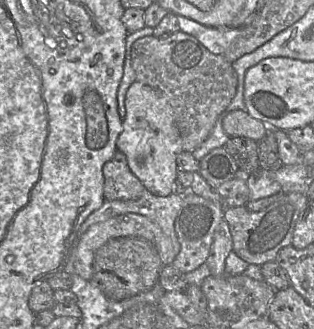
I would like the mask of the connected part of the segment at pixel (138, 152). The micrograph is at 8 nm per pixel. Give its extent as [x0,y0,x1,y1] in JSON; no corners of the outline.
[117,80,184,196]

